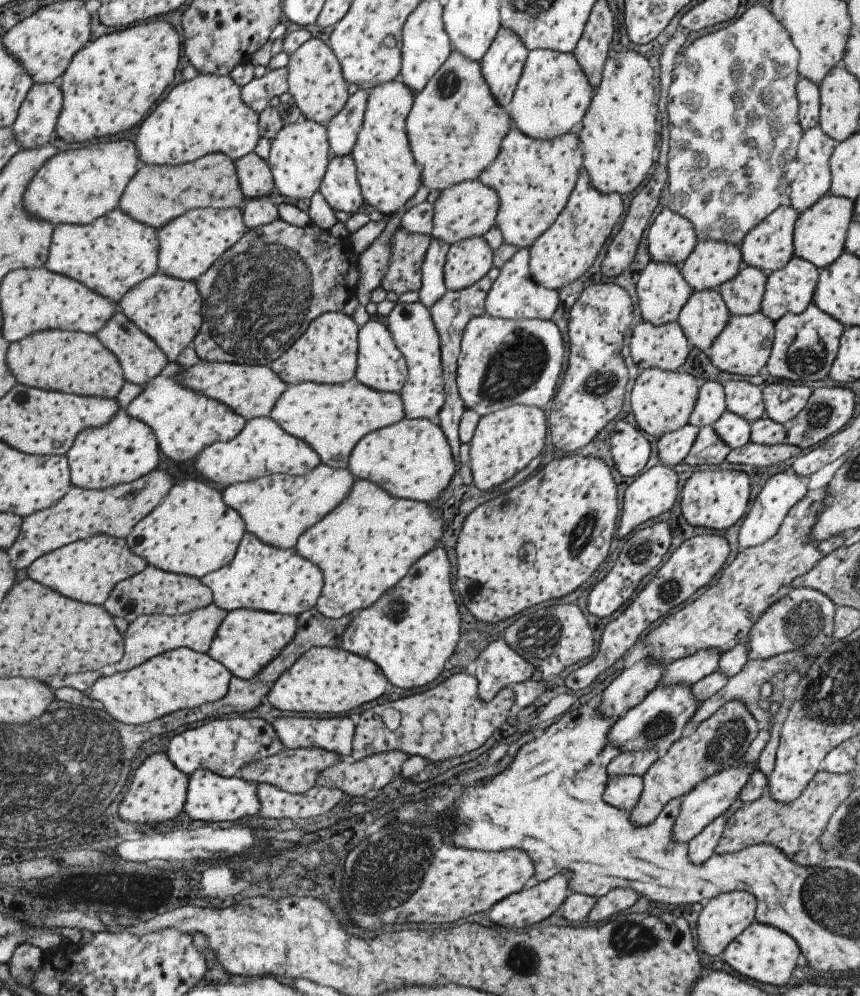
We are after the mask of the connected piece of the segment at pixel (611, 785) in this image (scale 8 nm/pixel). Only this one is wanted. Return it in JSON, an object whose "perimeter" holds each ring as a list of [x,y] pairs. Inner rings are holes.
{"perimeter":[[[616,775],[608,779],[604,800],[619,809],[631,811],[643,792],[643,777]]]}

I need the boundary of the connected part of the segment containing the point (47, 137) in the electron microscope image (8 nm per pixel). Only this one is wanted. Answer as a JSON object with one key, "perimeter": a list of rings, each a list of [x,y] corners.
{"perimeter":[[[34,83],[19,108],[13,124],[21,149],[36,148],[51,142],[63,109],[63,92],[51,83]]]}

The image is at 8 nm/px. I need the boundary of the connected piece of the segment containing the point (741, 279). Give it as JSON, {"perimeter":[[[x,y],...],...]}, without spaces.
{"perimeter":[[[743,265],[732,280],[719,286],[718,291],[732,315],[751,315],[761,310],[768,278],[767,272]]]}

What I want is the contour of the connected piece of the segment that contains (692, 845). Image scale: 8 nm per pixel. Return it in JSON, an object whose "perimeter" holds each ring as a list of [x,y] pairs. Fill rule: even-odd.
{"perimeter":[[[717,816],[700,834],[689,840],[689,857],[693,863],[703,863],[712,856],[722,838],[727,818]]]}

